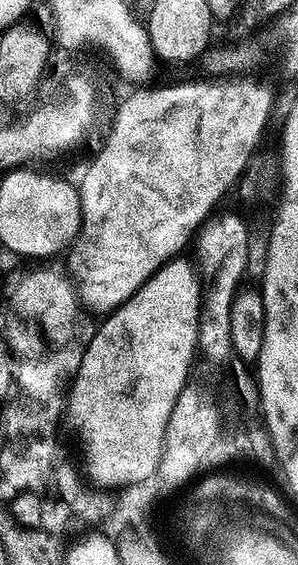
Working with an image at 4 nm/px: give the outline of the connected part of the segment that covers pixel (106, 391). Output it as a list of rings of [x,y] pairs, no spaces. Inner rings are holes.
[[[184,255],[165,261],[158,272],[146,279],[130,299],[126,299],[126,303],[111,310],[105,316],[108,318],[97,324],[96,334],[84,346],[81,363],[90,371],[88,420],[82,426],[82,433],[87,436],[84,457],[88,460],[88,473],[93,478],[88,477],[105,490],[115,490],[146,479],[154,474],[164,454],[170,413],[174,411],[174,403],[178,403],[182,387],[189,381],[200,344],[202,281],[200,285],[201,274],[193,265]]]

